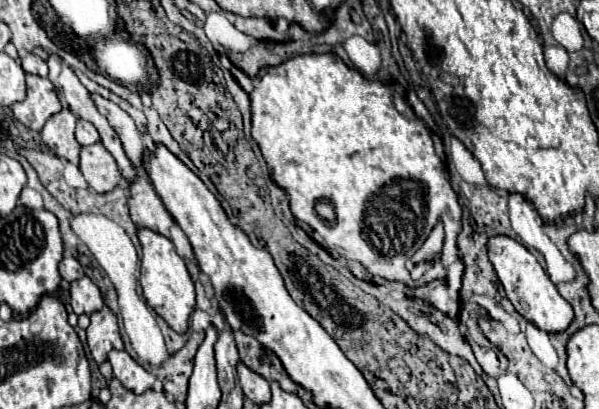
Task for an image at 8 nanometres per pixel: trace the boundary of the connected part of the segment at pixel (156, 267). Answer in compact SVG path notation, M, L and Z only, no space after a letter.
M139 230L139 242L143 248L141 260L141 288L147 304L177 332L185 334L189 330L189 316L195 310L195 288L193 280L185 268L183 258L175 252L175 246L169 238L155 234L151 230Z

